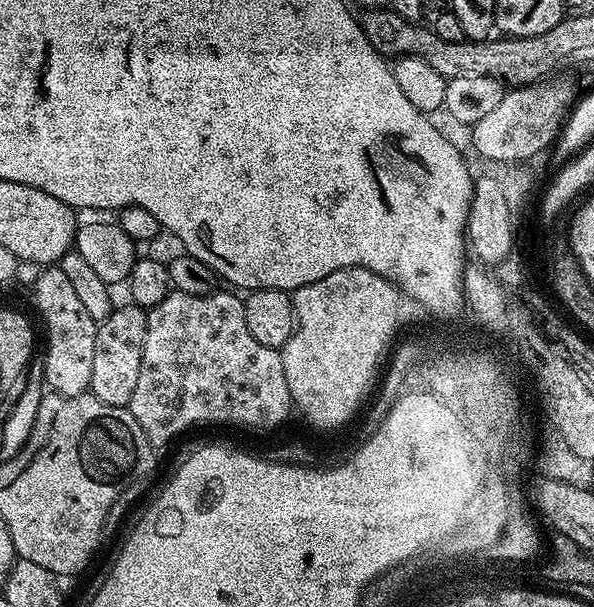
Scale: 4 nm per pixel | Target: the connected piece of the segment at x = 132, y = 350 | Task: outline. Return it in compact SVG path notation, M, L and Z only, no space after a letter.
M131 302L125 308L113 307L111 314L96 325L94 338L94 370L90 370L90 392L106 406L127 408L134 385L138 383L138 370L142 370L142 346L146 342L148 313Z

